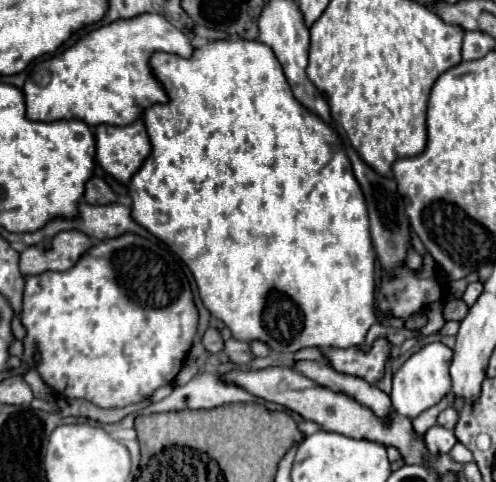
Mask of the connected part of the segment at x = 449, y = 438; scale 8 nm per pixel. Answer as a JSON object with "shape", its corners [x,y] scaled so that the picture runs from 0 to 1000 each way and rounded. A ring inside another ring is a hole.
{"shape":[[[871,884],[855,905],[851,905],[859,934],[863,934],[863,950],[879,950],[887,942],[903,942],[911,934],[911,925],[923,917],[911,892],[899,892],[891,884]]]}

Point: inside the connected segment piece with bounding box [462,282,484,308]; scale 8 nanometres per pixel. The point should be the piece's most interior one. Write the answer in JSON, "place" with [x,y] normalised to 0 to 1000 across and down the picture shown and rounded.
{"place":[950,610]}

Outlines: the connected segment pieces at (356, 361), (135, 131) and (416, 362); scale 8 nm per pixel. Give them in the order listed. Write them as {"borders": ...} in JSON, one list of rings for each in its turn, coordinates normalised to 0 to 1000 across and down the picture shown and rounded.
{"borders":[[[[774,701],[754,710],[746,734],[730,734],[726,718],[698,722],[698,726],[685,726],[685,722],[653,726],[665,759],[673,759],[681,772],[726,780],[746,797],[758,797],[758,788],[770,780],[782,730],[786,730],[786,714]]],[[[286,245],[262,261],[202,257],[194,266],[194,332],[238,378],[258,382],[298,320],[302,290]]],[[[871,710],[851,718],[843,730],[835,730],[794,776],[790,784],[790,842],[802,859],[839,867],[847,855],[863,851],[867,842],[883,838],[899,813],[907,813],[903,801],[903,755],[911,751],[911,722],[903,722],[895,710]]]]}

